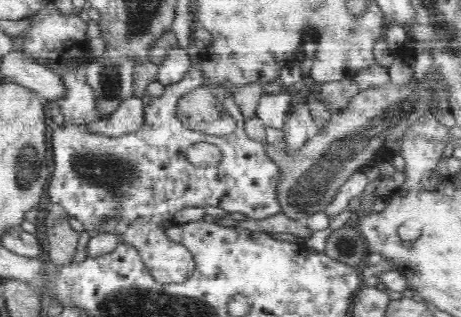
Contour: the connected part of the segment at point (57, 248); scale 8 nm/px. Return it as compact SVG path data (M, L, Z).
M51 212L45 221L47 238L45 248L53 264L69 264L77 252L80 234L68 222L68 216Z

